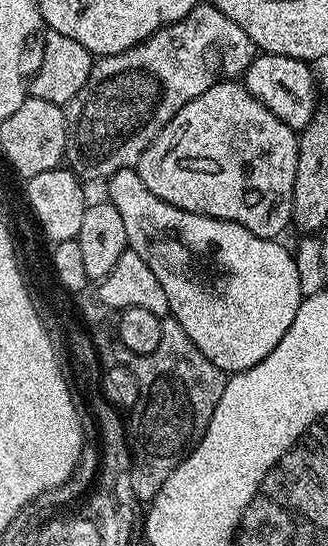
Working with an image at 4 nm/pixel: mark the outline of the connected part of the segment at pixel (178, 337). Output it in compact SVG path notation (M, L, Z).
M170 317L163 319L161 342L157 345L157 349L153 349L153 353L138 355L124 347L119 347L117 353L118 362L133 372L139 386L137 405L129 411L131 424L128 425L127 431L125 430L125 438L129 444L131 491L143 505L147 505L157 497L161 485L165 485L173 469L177 469L183 458L199 444L205 429L209 429L213 409L217 409L217 401L221 401L221 393L225 393L228 376L217 365L213 365L213 361L209 361L209 357L205 357L205 353L201 353L197 345L193 345L189 333L185 333L179 322Z

